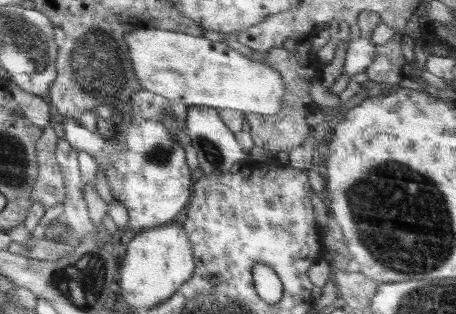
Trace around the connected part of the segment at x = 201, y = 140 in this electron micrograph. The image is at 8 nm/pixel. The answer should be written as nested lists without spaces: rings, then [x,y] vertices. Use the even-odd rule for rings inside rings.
[[[191,106],[187,108],[186,129],[190,135],[190,143],[196,149],[199,168],[204,171],[206,177],[210,175],[222,175],[228,172],[236,161],[249,160],[249,153],[238,144],[234,132],[230,131],[222,121],[218,110],[205,106]]]

